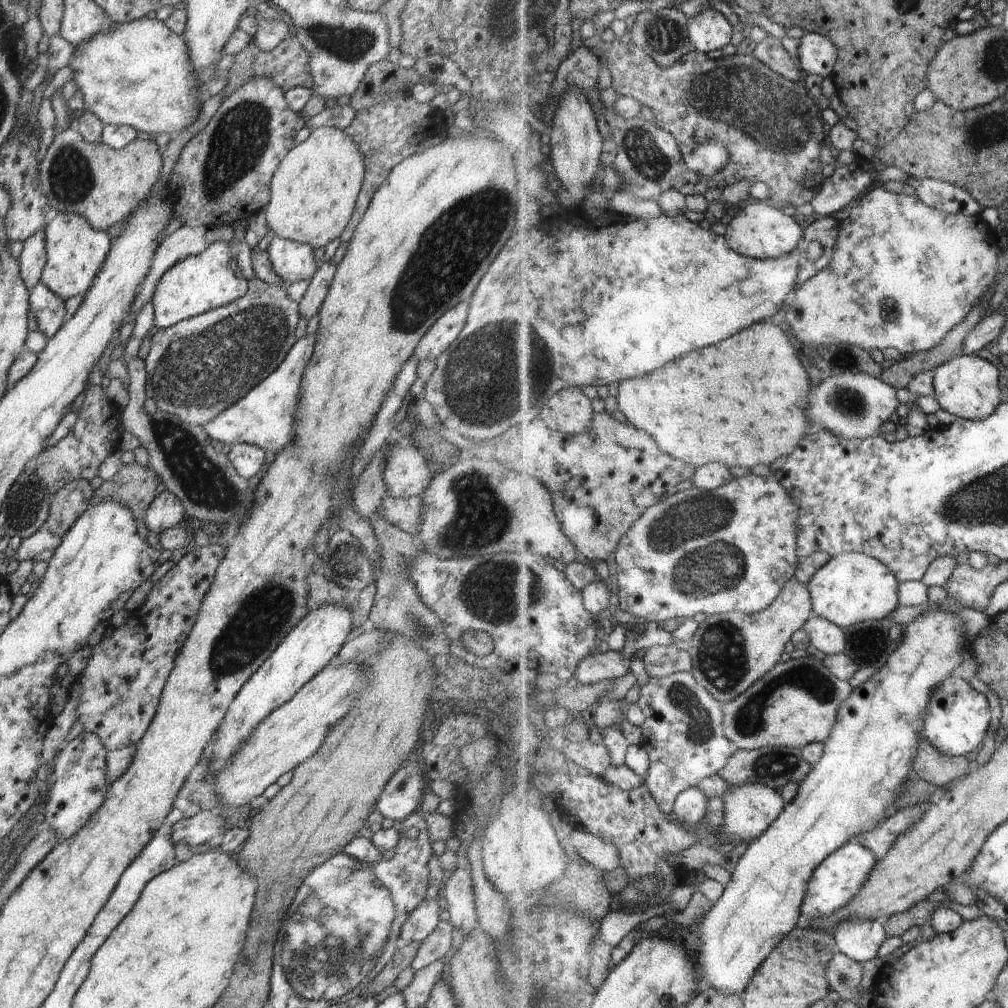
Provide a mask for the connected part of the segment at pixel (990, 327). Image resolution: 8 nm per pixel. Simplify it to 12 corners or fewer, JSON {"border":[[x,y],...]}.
{"border":[[1006,311],[995,312],[970,333],[962,355],[976,355],[1000,338]]}

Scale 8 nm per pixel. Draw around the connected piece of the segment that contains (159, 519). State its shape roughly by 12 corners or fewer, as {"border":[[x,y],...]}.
{"border":[[161,488],[143,519],[160,535],[186,514],[180,500]]}

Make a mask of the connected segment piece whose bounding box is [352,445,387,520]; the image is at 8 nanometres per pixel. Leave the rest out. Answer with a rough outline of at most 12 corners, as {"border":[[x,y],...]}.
{"border":[[384,445],[354,486],[352,504],[374,517],[387,494]]}

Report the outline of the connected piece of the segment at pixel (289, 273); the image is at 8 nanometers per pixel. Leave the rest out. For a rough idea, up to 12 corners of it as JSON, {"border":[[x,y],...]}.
{"border":[[275,236],[266,246],[286,285],[318,270],[309,244]]}

